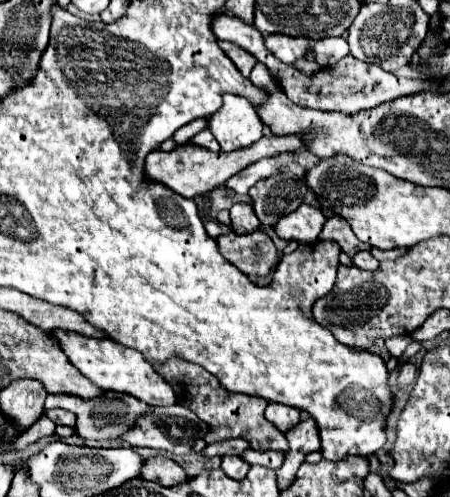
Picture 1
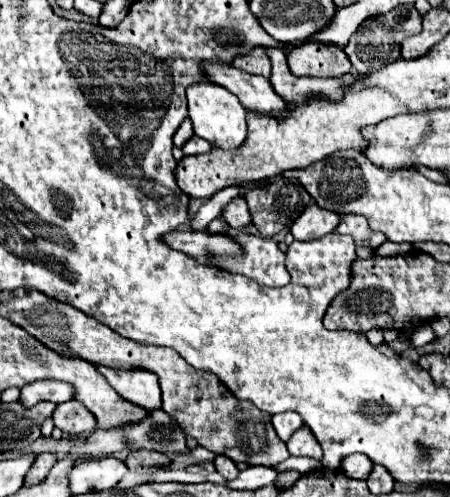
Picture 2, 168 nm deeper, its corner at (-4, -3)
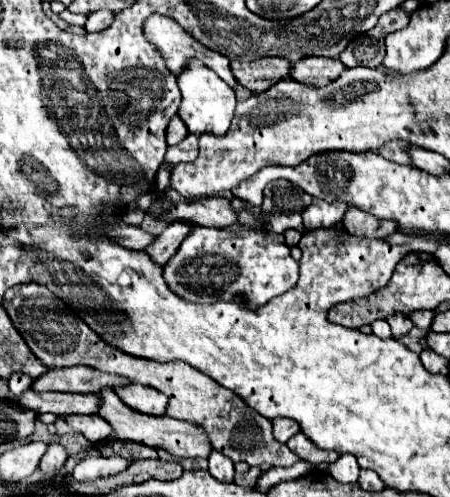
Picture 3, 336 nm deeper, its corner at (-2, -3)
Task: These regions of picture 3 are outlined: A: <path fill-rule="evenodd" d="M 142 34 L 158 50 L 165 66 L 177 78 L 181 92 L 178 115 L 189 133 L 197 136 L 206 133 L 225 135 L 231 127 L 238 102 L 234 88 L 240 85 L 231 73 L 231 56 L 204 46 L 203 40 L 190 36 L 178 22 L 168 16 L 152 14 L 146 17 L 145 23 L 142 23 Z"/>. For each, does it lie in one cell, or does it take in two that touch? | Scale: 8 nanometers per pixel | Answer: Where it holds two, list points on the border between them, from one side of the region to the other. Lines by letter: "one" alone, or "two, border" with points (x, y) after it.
A: two, border (177, 76), (185, 63), (190, 58), (195, 57), (210, 67), (233, 88)

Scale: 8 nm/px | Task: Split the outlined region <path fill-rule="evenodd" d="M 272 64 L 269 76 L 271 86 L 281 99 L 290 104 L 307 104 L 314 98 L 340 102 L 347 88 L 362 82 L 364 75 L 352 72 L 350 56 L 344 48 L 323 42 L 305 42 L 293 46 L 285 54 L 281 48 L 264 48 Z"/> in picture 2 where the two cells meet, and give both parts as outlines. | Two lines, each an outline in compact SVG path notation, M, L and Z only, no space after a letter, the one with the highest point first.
M305 42L286 53L287 65L294 76L332 78L352 72L350 56L344 48L323 42Z
M264 48L272 64L269 76L271 86L281 99L290 104L307 104L314 98L340 102L347 88L362 82L364 75L350 72L343 76L324 78L294 76L287 65L286 54L281 48Z

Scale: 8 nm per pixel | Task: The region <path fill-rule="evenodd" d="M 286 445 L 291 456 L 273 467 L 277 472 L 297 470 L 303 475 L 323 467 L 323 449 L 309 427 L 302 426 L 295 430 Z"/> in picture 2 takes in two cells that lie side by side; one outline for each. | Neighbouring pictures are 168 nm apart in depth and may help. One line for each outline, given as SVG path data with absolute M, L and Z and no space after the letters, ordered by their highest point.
M302 426L299 430L295 430L286 445L291 456L323 459L323 449L321 449L321 445L317 442L315 435L307 426Z
M290 456L287 460L283 460L283 462L273 467L273 469L280 473L285 470L297 470L297 472L303 475L312 471L314 472L314 470L321 467L323 467L321 460L317 460L316 458Z

